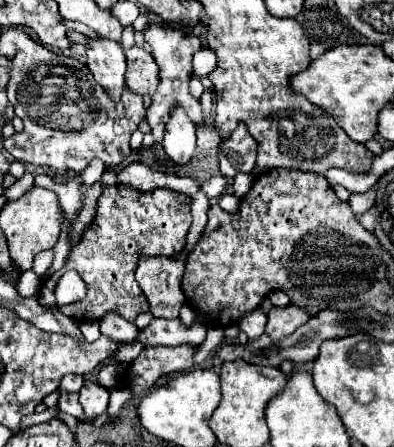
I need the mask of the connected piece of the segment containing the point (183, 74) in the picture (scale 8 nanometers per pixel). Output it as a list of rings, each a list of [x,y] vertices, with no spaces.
[[[160,23],[148,25],[148,29],[144,31],[144,39],[146,39],[146,43],[150,43],[152,57],[156,59],[156,63],[160,67],[160,87],[158,87],[156,95],[152,97],[152,105],[146,111],[148,125],[152,127],[154,147],[158,147],[160,139],[164,137],[164,125],[168,123],[174,109],[184,109],[194,125],[200,125],[204,121],[198,99],[194,99],[188,91],[188,79],[192,75],[192,55],[196,51],[200,51],[202,43],[192,31],[184,31],[184,29],[170,27],[170,25],[160,25]]]

